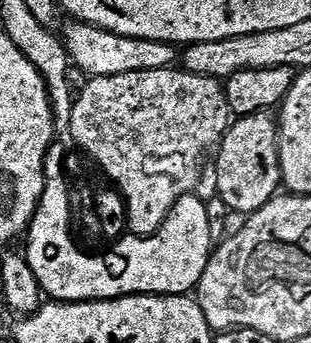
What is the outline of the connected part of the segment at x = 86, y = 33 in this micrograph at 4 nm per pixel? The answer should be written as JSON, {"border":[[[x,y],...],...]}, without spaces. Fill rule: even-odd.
{"border":[[[86,23],[71,24],[75,25],[69,26],[61,33],[67,55],[75,69],[84,69],[91,77],[121,75],[142,69],[165,69],[176,64],[177,49],[174,44],[165,41],[143,41],[140,37],[122,37],[121,34],[111,33],[108,29],[98,29],[97,26]]]}

